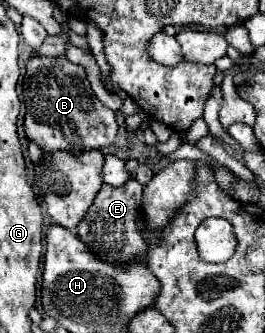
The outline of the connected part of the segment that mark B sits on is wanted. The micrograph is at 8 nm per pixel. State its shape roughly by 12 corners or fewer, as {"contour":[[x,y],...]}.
{"contour":[[27,62],[25,136],[43,152],[107,148],[115,112],[83,66]]}

